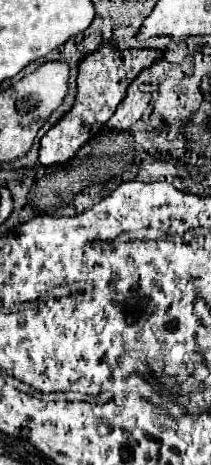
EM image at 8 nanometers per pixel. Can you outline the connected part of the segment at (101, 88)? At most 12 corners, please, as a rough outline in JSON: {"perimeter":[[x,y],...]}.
{"perimeter":[[102,44],[78,64],[78,94],[40,140],[62,164],[102,128],[162,50]]}

